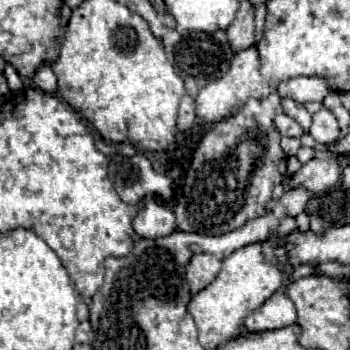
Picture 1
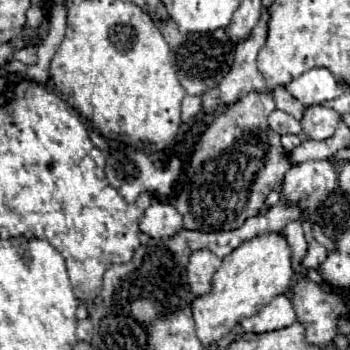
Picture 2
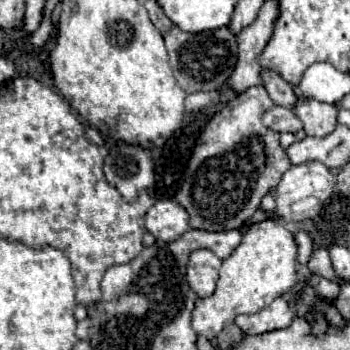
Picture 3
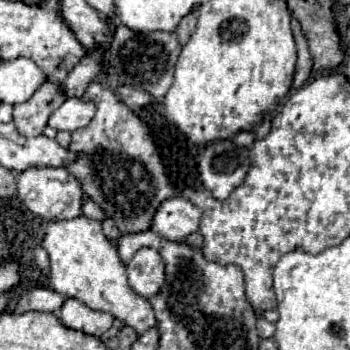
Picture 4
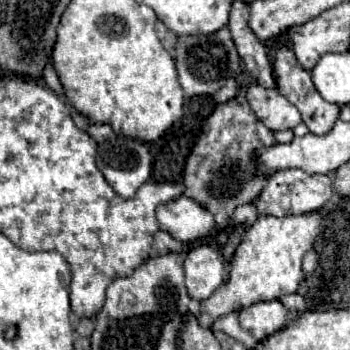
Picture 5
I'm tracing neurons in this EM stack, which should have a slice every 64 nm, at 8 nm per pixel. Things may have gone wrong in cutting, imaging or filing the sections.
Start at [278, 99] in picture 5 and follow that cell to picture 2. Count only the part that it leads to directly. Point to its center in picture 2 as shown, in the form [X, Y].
[285, 125]

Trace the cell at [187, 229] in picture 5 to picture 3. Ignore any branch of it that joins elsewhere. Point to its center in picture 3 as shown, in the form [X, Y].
[167, 221]

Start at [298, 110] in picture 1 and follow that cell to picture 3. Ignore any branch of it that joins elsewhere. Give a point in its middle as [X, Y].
[283, 95]

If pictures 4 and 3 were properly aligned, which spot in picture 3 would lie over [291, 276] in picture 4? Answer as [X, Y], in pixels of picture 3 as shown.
[58, 276]

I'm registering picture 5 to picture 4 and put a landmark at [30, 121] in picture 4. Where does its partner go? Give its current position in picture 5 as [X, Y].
[319, 121]

